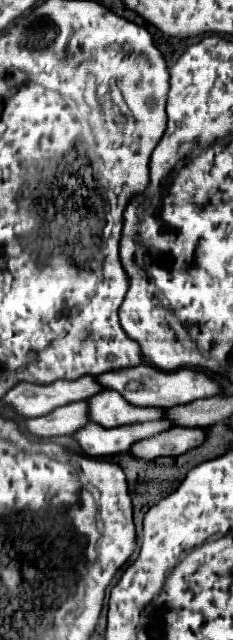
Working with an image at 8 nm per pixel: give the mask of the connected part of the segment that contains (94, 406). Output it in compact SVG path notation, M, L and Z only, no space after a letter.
M99 392L93 398L89 398L89 418L105 428L115 428L123 424L135 424L135 422L147 422L147 420L159 420L163 418L163 408L135 408L133 404L127 404L119 392Z

